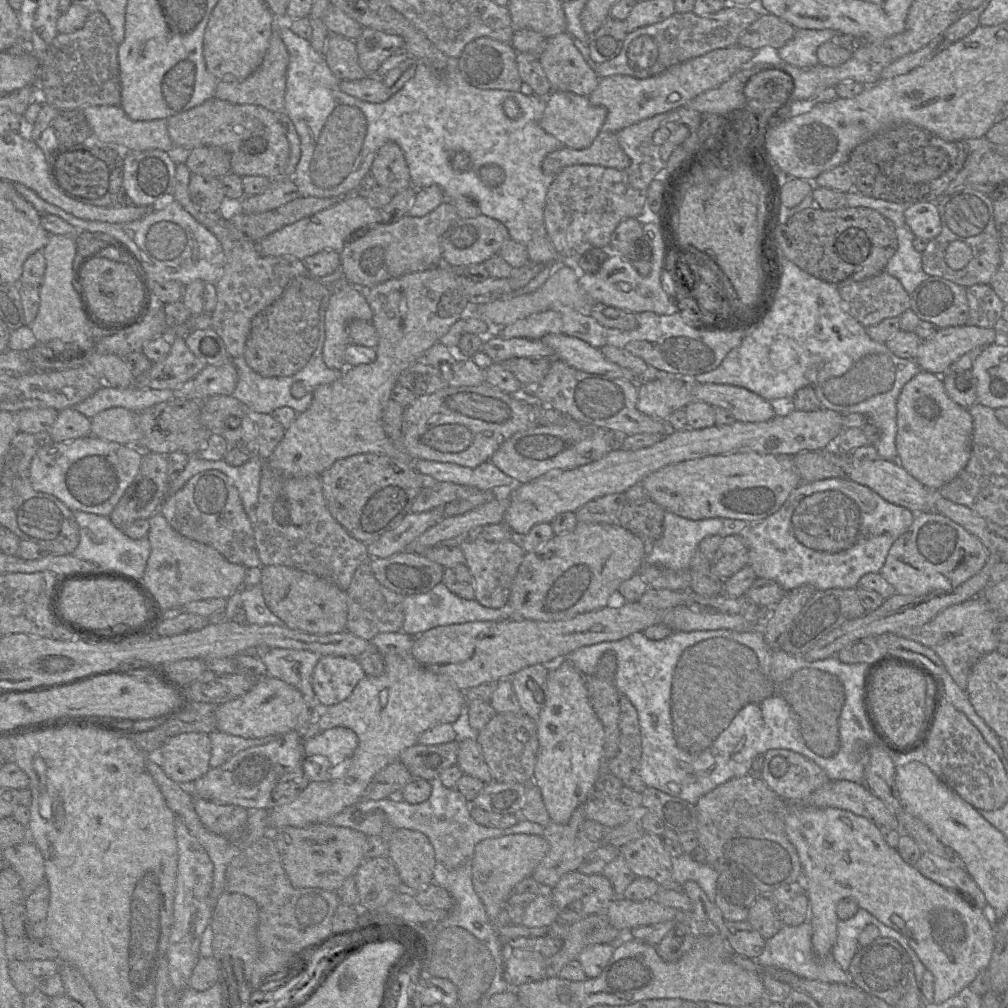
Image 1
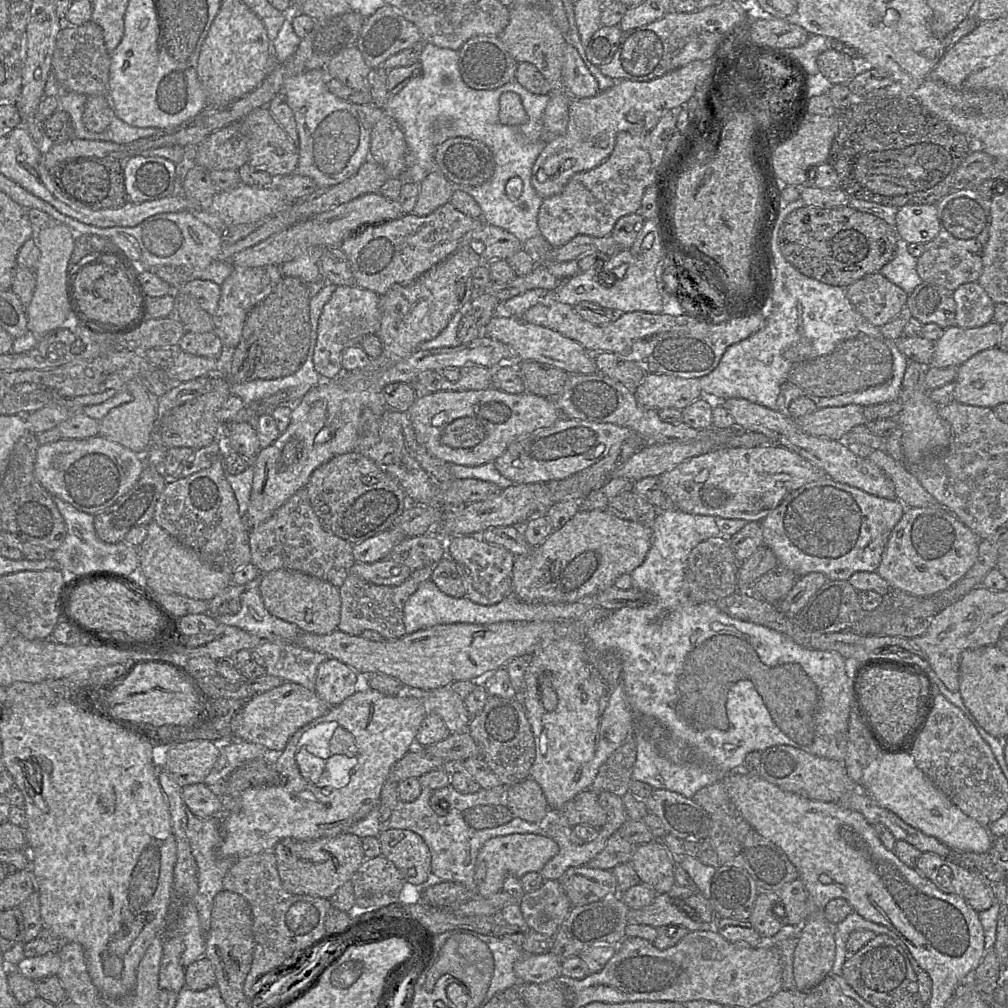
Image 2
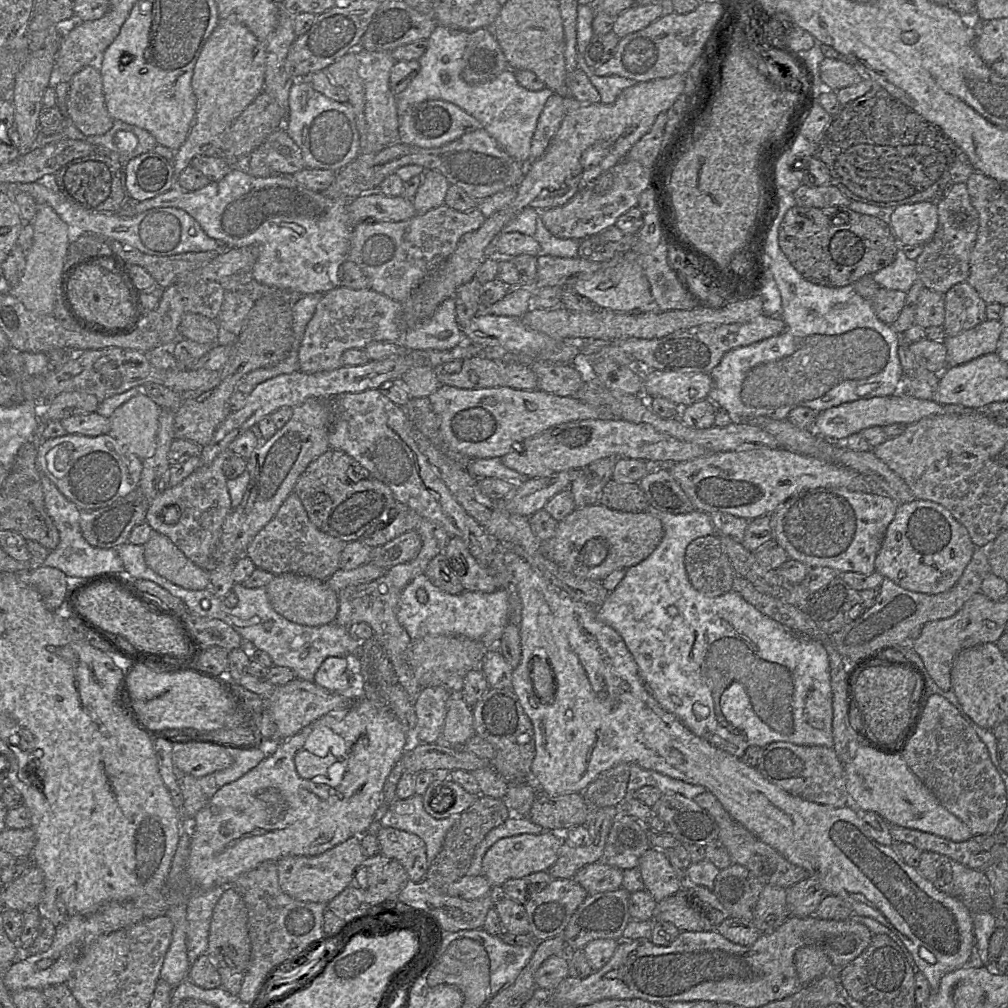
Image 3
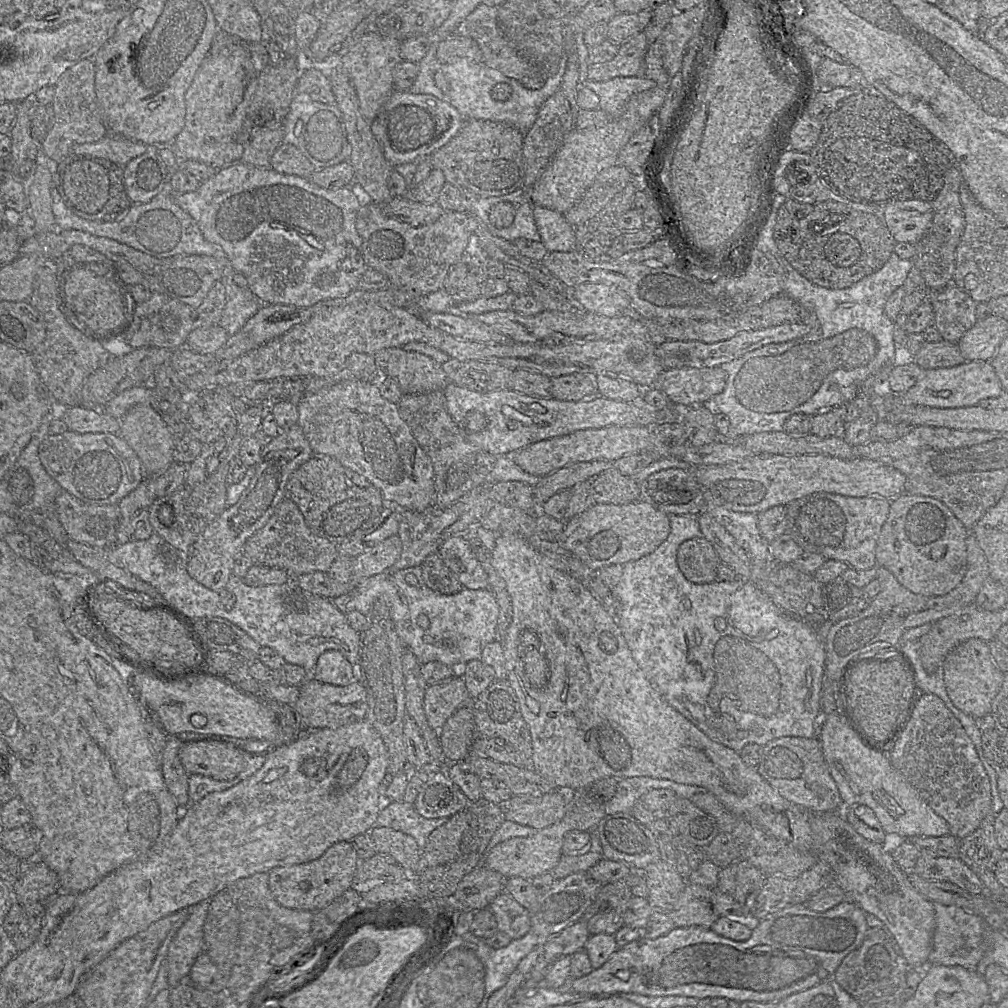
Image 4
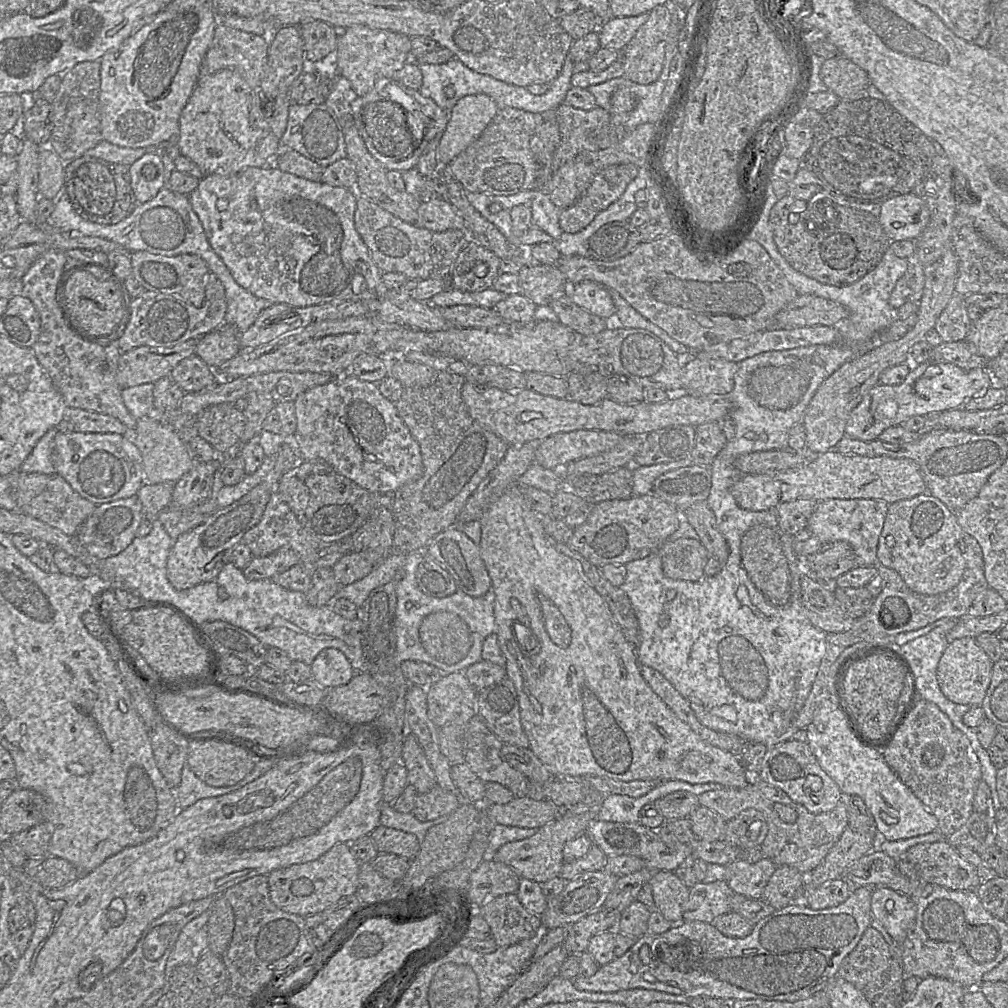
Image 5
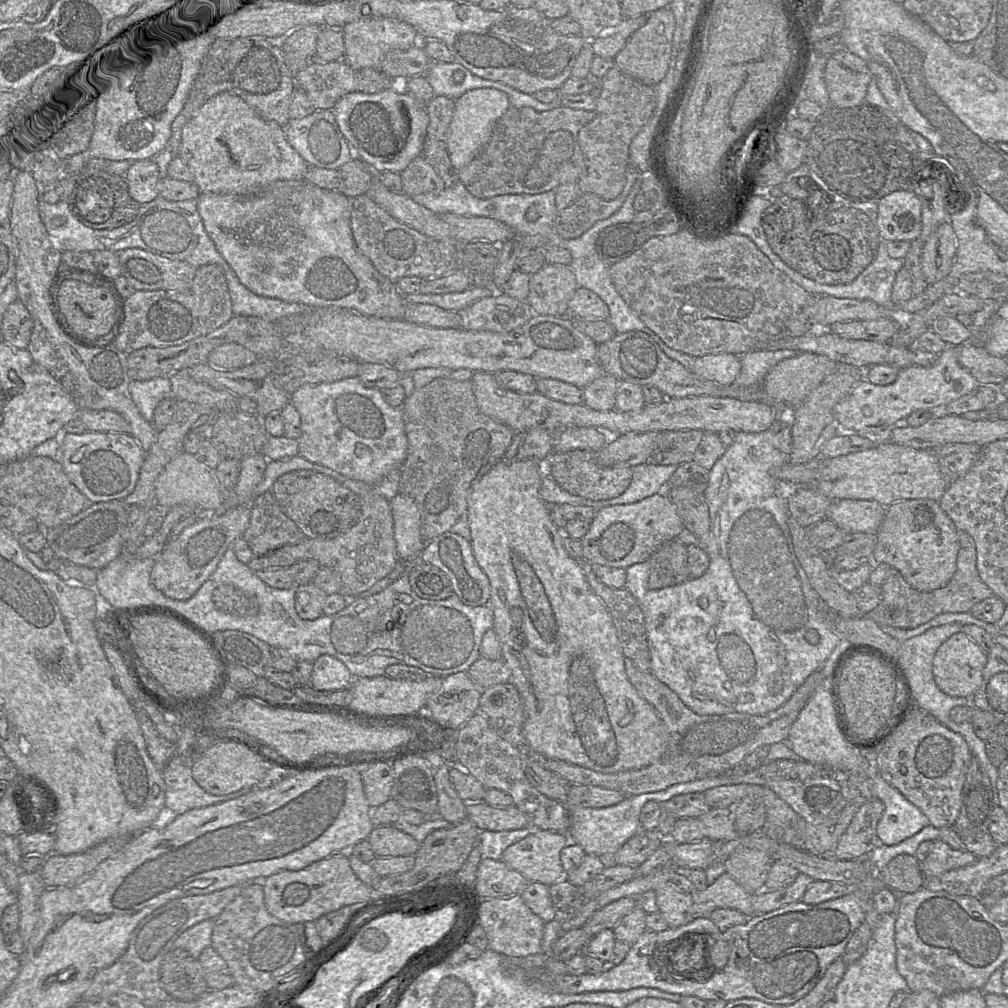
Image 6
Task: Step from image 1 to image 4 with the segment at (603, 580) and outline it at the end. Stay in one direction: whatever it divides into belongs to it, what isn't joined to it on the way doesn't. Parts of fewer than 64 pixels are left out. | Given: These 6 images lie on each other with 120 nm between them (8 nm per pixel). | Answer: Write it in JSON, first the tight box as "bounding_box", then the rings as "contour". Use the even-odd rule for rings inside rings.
{"bounding_box":[558,501,670,571],"contour":[[[645,501],[625,505],[594,504],[566,521],[558,543],[589,568],[599,571],[611,564],[625,564],[653,552],[670,533],[669,515]]]}

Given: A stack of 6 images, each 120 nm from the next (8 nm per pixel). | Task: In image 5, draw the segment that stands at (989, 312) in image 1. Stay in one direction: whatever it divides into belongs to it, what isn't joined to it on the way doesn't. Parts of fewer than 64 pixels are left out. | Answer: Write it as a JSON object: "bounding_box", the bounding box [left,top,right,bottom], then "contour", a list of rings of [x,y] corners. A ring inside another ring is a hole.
{"bounding_box":[935,294,972,342],"contour":[[[954,294],[936,321],[935,330],[941,336],[943,342],[966,340],[972,321],[968,317],[964,298]]]}

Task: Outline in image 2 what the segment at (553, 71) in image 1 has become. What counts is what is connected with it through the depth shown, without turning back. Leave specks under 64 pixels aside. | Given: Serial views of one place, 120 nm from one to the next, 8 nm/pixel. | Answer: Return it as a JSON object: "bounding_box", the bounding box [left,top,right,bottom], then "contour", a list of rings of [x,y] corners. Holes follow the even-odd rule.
{"bounding_box":[562,42,600,98],"contour":[[[568,42],[563,55],[562,76],[566,88],[576,98],[594,97],[600,92],[597,80],[578,51]]]}

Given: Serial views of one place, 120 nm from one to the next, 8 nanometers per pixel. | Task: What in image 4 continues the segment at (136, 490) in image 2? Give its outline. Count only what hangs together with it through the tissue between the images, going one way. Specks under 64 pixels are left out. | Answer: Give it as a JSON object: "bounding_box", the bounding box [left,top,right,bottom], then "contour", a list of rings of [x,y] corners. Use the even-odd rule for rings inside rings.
{"bounding_box":[55,490,119,547],"contour":[[[63,490],[55,500],[57,517],[68,537],[92,547],[115,544],[119,521],[117,504],[87,504]]]}

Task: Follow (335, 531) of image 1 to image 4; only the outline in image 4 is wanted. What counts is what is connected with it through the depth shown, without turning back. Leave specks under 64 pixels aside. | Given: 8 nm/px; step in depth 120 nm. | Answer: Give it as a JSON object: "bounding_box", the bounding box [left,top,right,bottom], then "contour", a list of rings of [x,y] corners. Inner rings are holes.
{"bounding_box":[243,496,338,576],"contour":[[[287,496],[277,505],[267,523],[247,539],[243,551],[254,564],[282,569],[291,576],[327,572],[338,556],[337,544],[314,534],[306,525],[297,505]]]}

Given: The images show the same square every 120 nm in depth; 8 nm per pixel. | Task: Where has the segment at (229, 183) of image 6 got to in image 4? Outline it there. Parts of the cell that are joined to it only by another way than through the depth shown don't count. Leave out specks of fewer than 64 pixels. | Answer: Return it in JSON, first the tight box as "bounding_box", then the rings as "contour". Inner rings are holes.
{"bounding_box":[172,46,259,169],"contour":[[[230,46],[218,55],[208,54],[185,95],[185,124],[174,140],[172,151],[179,164],[195,160],[221,169],[241,161],[246,142],[245,117],[257,85],[259,66],[244,46]]]}

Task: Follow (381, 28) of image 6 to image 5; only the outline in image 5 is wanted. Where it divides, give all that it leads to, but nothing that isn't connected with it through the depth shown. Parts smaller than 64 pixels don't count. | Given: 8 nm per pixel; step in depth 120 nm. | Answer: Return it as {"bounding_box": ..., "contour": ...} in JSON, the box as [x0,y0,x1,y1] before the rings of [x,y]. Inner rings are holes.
{"bounding_box":[338,25,412,96],"contour":[[[365,25],[346,28],[338,38],[339,73],[350,81],[357,96],[364,96],[381,80],[398,80],[405,63],[412,60],[411,40],[409,36],[401,33]]]}

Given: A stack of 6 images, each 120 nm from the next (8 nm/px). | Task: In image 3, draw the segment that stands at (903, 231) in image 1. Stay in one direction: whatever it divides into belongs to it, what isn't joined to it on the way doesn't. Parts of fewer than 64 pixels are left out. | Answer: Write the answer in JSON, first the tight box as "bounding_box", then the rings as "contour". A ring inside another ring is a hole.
{"bounding_box":[873,243,918,293],"contour":[[[899,243],[894,261],[873,274],[873,279],[883,288],[907,293],[914,282],[918,280],[918,274],[916,261],[905,256],[903,246]]]}

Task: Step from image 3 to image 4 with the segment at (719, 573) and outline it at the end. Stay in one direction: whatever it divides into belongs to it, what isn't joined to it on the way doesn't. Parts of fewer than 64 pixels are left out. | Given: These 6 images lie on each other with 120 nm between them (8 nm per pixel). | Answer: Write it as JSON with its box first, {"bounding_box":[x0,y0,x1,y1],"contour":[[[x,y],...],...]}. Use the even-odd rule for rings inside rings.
{"bounding_box":[676,536,720,584],"contour":[[[703,536],[684,541],[677,550],[676,561],[681,573],[692,583],[705,584],[717,579],[720,559]]]}

